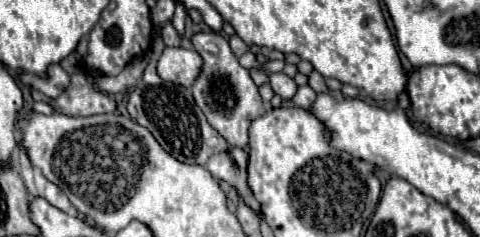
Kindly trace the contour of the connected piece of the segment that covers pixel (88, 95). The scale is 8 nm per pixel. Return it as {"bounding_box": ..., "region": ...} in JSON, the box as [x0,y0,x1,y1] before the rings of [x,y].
{"bounding_box":[30,74,115,116],"region":[[[73,74],[71,86],[67,92],[63,92],[59,98],[49,98],[35,88],[30,89],[33,100],[53,104],[53,108],[67,116],[93,116],[93,114],[109,114],[115,110],[115,102],[97,92],[91,84],[91,76],[85,74]]]}

